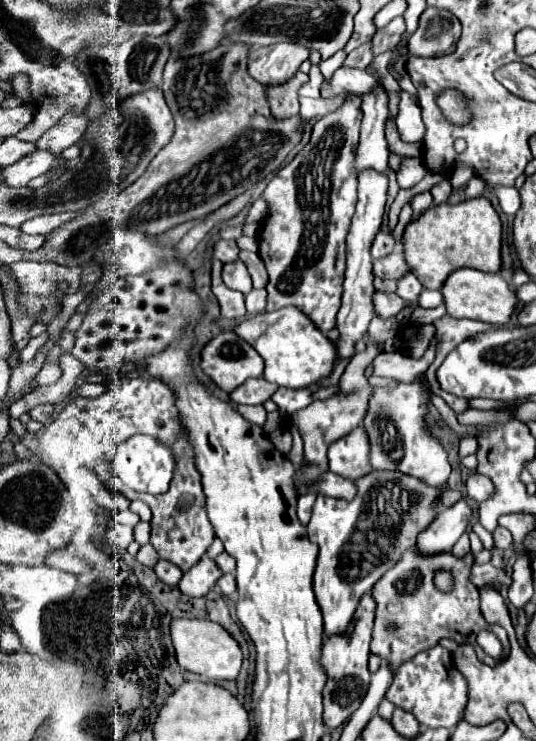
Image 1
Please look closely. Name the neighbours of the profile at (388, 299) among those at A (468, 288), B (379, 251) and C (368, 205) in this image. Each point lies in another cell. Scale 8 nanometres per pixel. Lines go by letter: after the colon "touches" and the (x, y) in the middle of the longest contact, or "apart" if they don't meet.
A: apart
B: apart
C: touches (373, 303)

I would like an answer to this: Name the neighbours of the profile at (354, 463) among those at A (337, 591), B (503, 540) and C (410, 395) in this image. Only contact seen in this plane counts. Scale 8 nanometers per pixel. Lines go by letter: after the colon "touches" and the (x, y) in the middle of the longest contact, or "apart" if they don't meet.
A: touches (363, 475)
B: apart
C: touches (368, 446)

